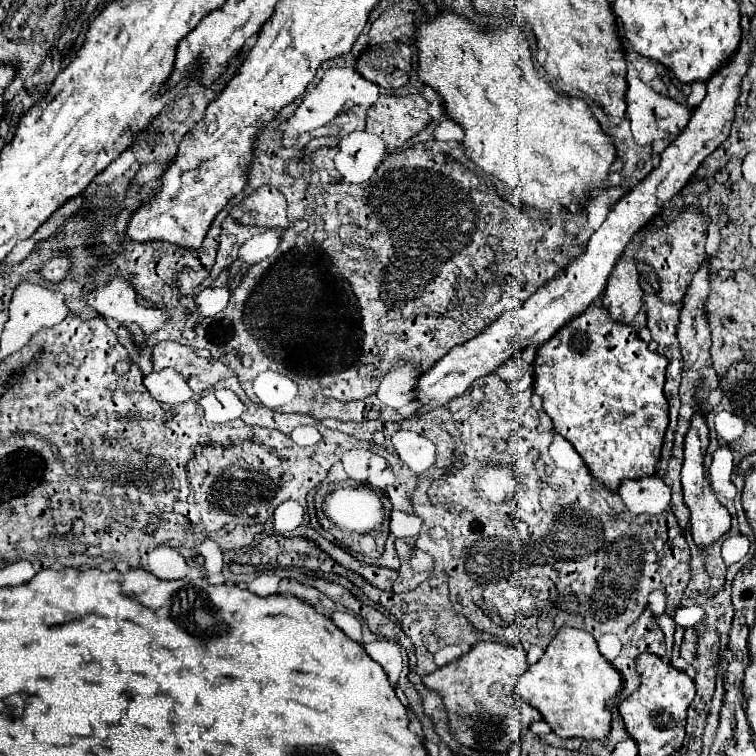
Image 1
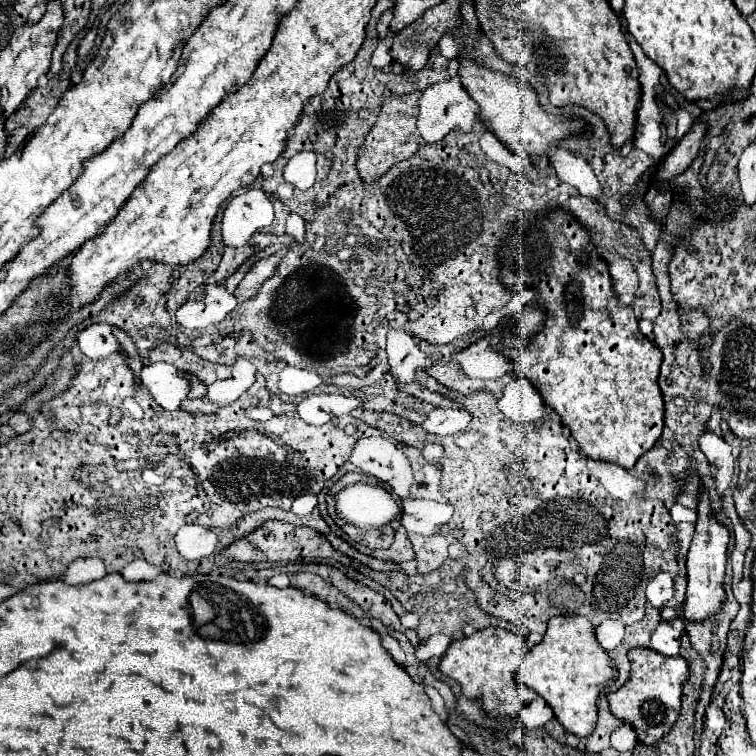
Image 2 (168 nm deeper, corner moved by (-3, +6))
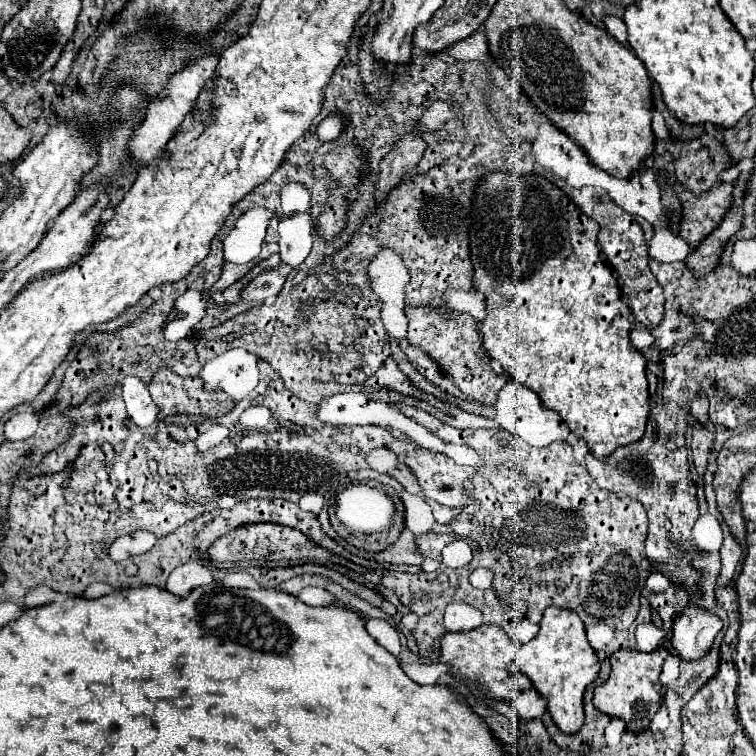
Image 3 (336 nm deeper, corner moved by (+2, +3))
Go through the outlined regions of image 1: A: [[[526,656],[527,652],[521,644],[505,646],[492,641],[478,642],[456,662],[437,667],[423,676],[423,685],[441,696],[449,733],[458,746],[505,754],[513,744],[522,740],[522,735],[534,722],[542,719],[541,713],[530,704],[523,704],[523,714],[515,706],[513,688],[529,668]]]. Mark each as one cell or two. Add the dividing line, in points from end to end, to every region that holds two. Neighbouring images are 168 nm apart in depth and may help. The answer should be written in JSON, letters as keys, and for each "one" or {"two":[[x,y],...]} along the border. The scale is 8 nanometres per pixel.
{"A":"one"}

